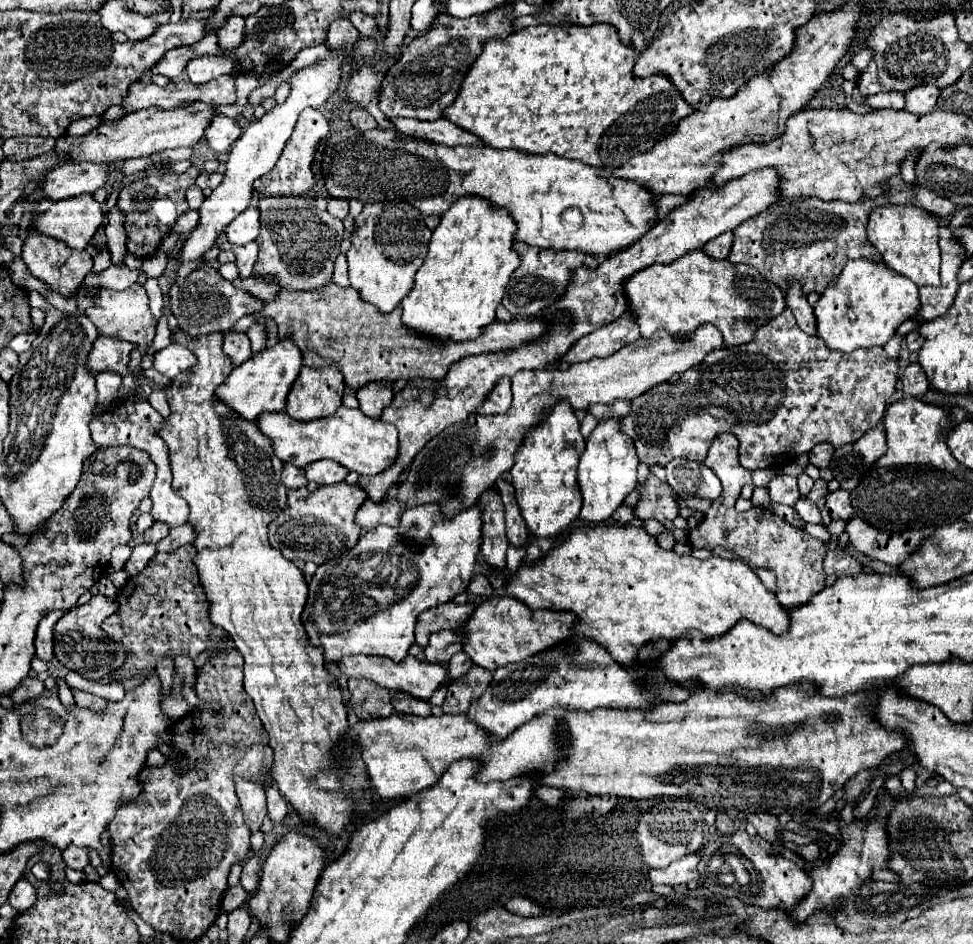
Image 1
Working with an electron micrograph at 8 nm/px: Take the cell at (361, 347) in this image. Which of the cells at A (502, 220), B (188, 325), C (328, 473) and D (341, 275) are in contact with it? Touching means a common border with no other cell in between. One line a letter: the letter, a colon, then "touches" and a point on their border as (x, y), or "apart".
A: touches (435, 339)
B: touches (261, 308)
C: apart
D: touches (339, 285)

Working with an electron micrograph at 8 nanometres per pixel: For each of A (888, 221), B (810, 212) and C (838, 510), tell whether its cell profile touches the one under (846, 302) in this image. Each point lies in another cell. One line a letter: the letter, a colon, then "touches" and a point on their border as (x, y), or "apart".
A: touches (900, 274)
B: touches (843, 269)
C: apart

